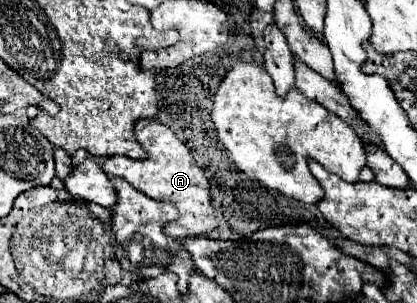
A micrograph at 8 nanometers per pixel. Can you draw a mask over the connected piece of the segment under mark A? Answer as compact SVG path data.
M139 120L135 128L135 136L139 144L147 152L147 160L127 160L121 156L111 156L105 160L103 170L107 174L119 176L127 180L135 190L143 192L145 196L161 202L171 202L179 208L181 216L177 222L171 222L171 226L165 226L165 232L171 238L195 238L205 236L217 228L217 216L215 208L211 204L211 192L209 192L209 178L203 174L203 170L193 162L189 148L173 134L171 128L163 126L157 120Z

